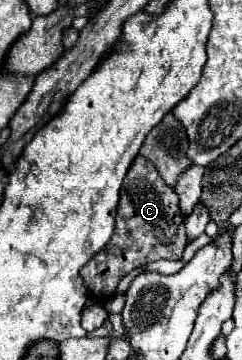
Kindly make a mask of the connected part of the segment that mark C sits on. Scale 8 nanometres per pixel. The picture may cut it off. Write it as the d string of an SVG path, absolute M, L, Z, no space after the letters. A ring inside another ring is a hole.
M137 155L121 187L115 231L109 243L99 253L95 253L81 269L81 277L91 297L111 297L123 275L151 261L159 259L177 261L183 257L185 247L187 237L177 193L171 187L167 187L167 183L163 183L161 175L147 159Z

